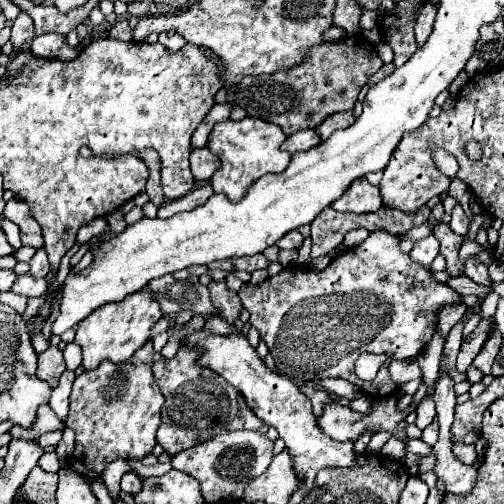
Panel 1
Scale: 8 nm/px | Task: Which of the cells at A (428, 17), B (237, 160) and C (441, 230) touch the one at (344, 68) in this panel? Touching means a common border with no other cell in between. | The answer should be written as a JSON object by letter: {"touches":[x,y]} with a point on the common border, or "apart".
{"A":"apart","B":{"touches":[269,122]},"C":"apart"}

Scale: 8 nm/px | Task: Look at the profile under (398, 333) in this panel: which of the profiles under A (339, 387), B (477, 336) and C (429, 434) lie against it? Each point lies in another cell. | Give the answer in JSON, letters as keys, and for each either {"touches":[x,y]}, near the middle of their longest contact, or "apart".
{"A":{"touches":[346,380]},"B":"apart","C":"apart"}

